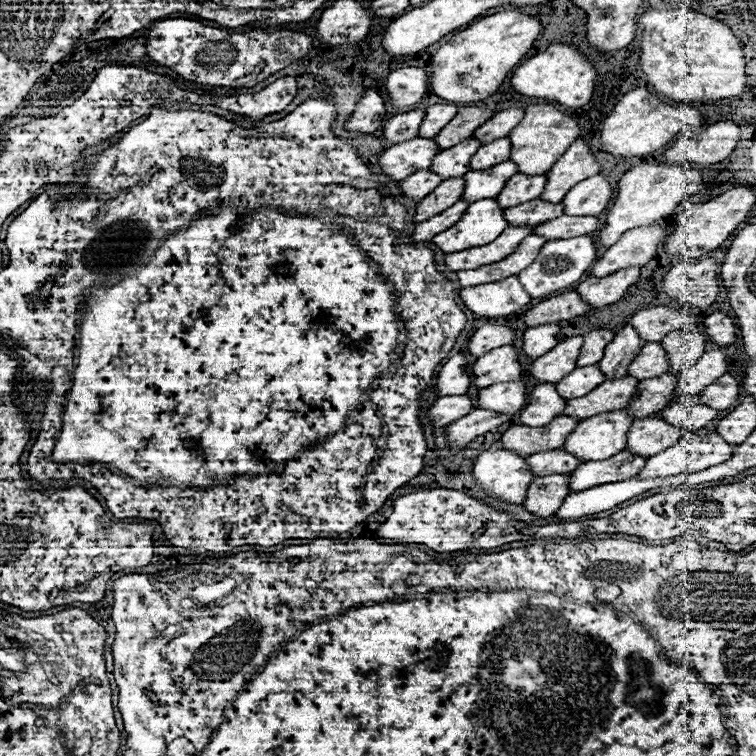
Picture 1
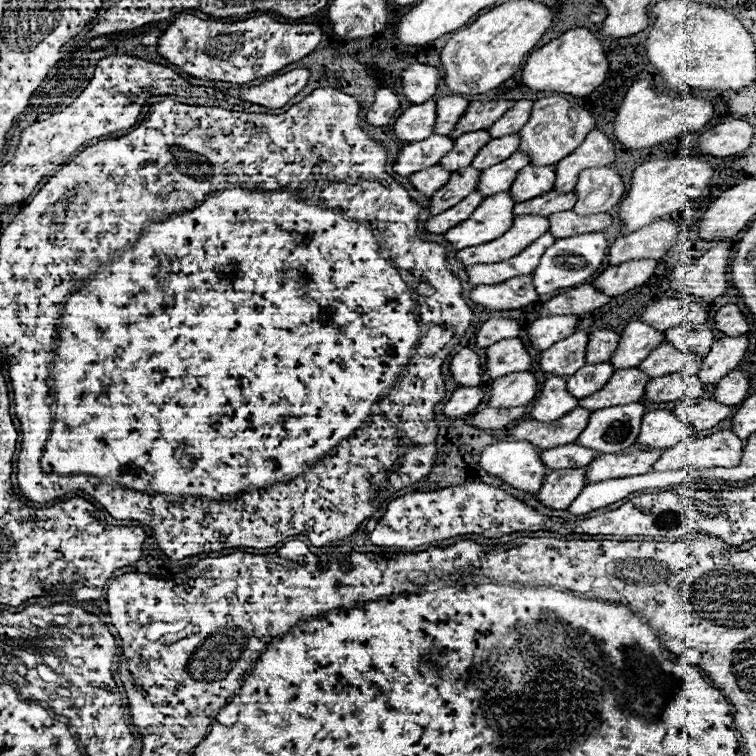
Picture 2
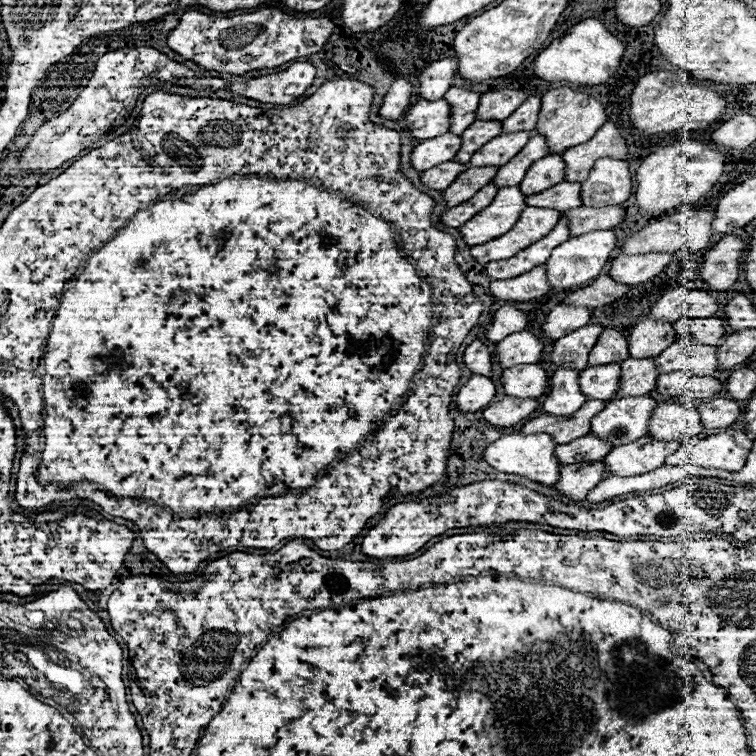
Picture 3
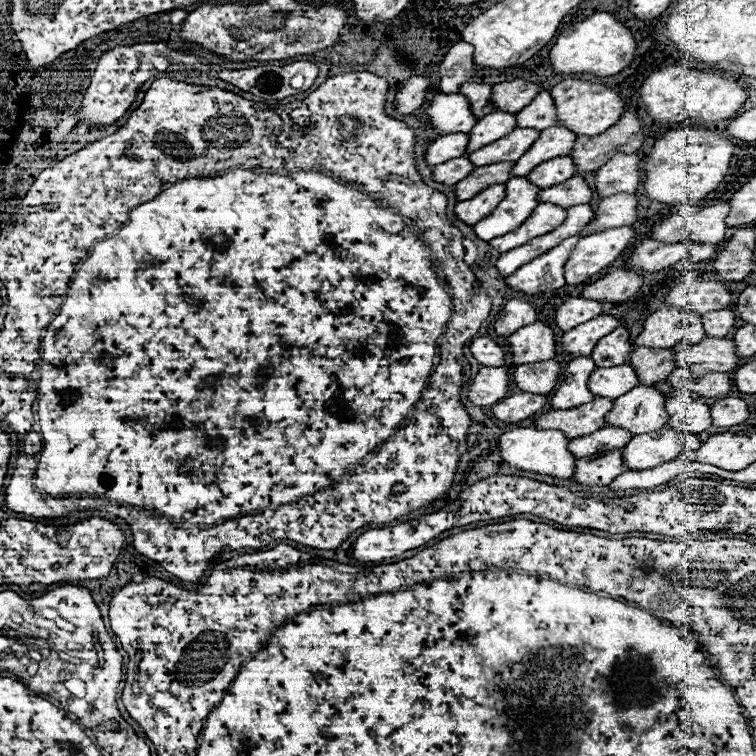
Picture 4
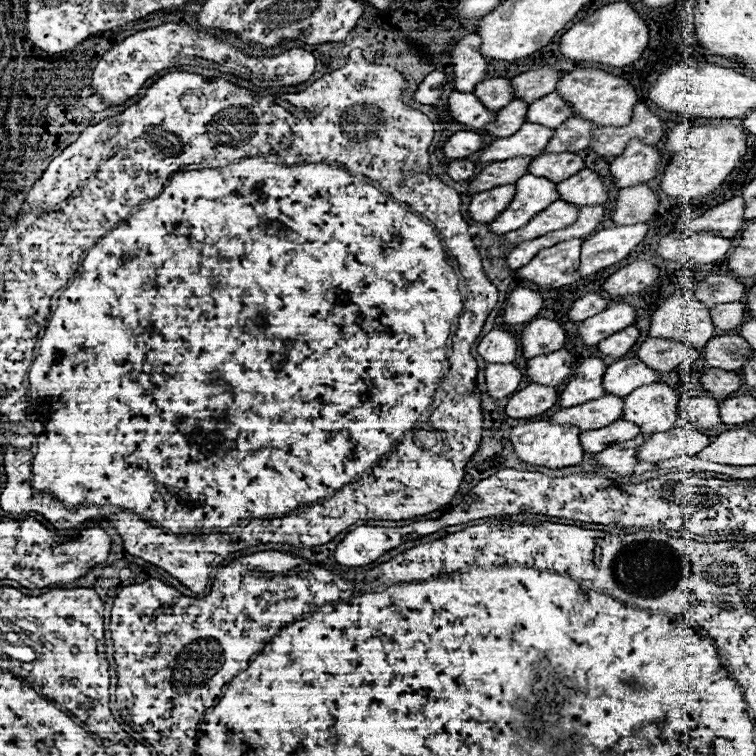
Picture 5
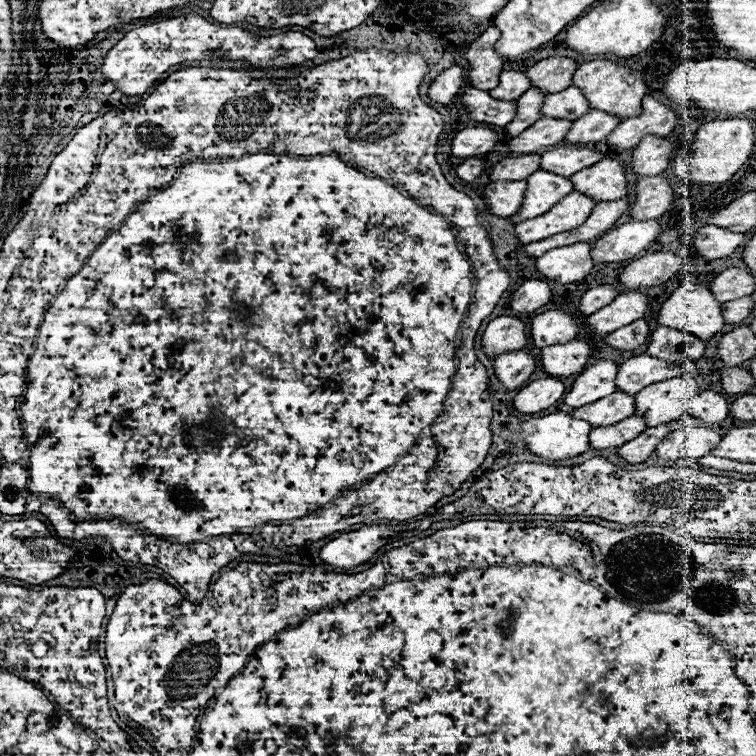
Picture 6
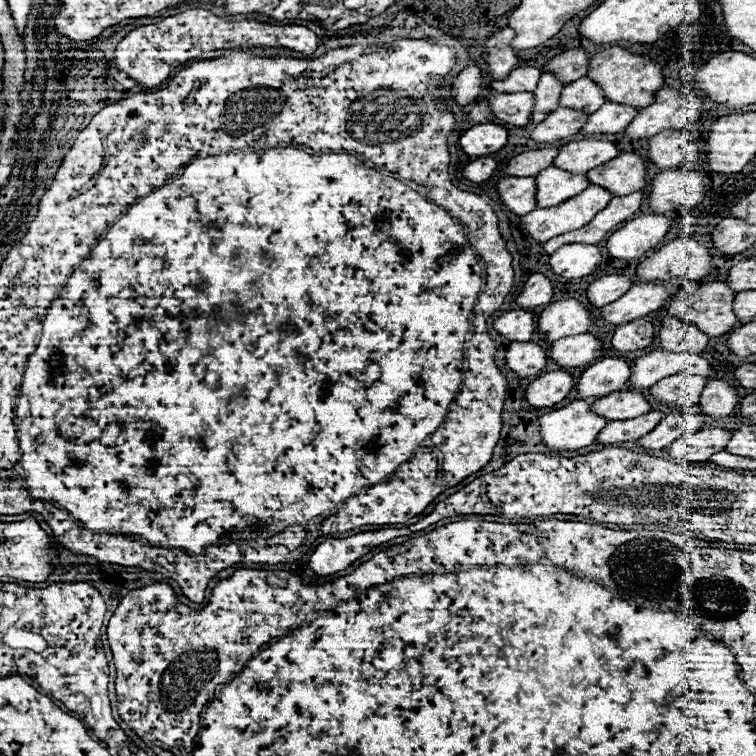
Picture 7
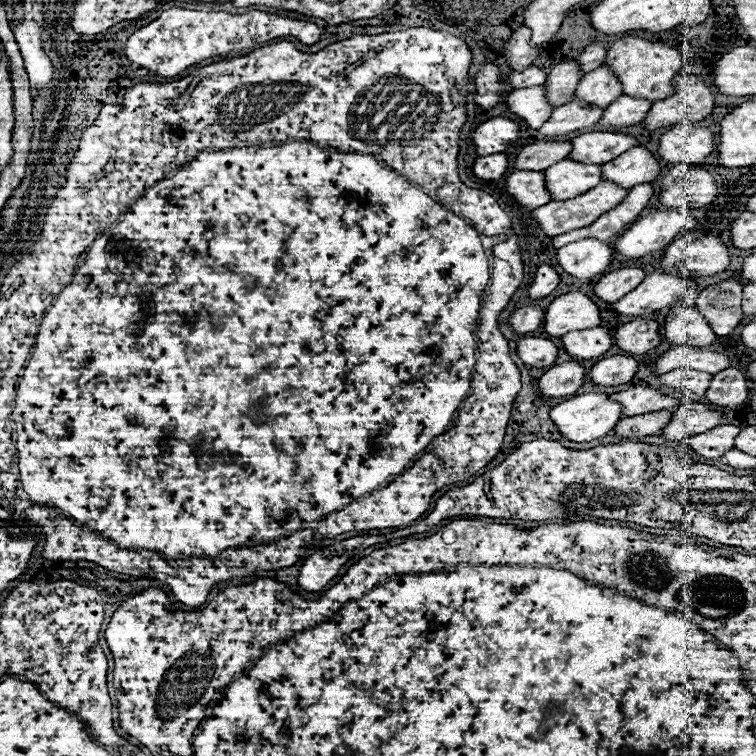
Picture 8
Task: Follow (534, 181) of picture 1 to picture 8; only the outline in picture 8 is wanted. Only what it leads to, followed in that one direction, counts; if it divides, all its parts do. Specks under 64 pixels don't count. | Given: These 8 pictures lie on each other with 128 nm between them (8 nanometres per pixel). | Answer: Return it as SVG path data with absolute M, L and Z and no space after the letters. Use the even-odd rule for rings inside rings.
M586 132L572 140L572 160L580 160L584 164L604 164L614 160L628 148L634 148L638 142L634 136L620 132Z

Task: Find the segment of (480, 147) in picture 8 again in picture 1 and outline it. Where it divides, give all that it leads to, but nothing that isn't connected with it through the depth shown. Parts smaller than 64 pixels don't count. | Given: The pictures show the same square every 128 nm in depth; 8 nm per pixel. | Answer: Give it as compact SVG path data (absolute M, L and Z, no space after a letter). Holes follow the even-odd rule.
M416 138L412 142L400 142L384 150L378 158L378 164L390 178L404 180L416 170L430 168L430 162L438 152L440 148L432 138Z

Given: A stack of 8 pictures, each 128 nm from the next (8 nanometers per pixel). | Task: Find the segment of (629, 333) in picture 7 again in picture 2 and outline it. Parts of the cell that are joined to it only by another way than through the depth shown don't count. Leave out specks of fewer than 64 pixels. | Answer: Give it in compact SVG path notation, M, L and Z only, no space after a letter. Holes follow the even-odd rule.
M594 330L590 334L590 342L586 348L586 364L600 364L608 362L620 342L620 334L612 330Z

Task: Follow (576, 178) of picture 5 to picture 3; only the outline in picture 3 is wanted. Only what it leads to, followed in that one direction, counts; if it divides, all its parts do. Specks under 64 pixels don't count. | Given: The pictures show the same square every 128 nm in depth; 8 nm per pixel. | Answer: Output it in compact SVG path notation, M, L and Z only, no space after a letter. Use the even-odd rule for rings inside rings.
M560 182L544 192L528 196L528 206L554 208L560 212L568 212L572 208L578 208L580 204L582 204L582 196L578 182Z

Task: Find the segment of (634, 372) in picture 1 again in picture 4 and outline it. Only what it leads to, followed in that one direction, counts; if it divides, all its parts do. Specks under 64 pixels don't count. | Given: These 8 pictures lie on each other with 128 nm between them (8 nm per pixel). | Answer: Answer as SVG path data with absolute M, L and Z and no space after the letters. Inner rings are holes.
M704 338L700 344L690 344L686 354L682 344L674 346L674 360L678 366L688 366L694 372L732 372L740 358L736 356L736 344L732 338Z

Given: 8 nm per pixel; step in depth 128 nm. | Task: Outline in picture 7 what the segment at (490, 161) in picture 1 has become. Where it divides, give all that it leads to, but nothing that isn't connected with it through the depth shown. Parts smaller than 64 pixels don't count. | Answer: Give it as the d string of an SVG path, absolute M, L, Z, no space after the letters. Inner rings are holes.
M558 108L550 112L546 120L536 124L532 128L532 140L534 142L556 142L568 136L574 136L580 132L584 122L588 120L588 114L574 110L574 108Z

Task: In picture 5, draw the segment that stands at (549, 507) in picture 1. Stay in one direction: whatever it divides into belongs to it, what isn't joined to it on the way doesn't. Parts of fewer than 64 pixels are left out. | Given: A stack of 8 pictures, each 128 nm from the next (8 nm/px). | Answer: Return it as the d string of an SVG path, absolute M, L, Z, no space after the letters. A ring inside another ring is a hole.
M640 434L628 442L614 444L610 448L606 448L604 452L598 452L594 458L598 460L598 464L606 466L608 470L612 470L620 476L628 476L628 474L632 474L632 468L638 464L636 452L648 440L648 436L650 434Z

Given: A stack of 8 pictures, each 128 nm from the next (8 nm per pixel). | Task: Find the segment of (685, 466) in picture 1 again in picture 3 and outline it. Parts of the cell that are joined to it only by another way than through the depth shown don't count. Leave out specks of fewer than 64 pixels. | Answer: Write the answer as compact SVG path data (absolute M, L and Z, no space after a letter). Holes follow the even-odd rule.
M728 430L722 434L714 434L704 440L698 440L696 444L684 442L676 450L676 454L668 456L666 464L690 462L694 466L738 472L746 464L752 444L754 444L754 440L748 434Z

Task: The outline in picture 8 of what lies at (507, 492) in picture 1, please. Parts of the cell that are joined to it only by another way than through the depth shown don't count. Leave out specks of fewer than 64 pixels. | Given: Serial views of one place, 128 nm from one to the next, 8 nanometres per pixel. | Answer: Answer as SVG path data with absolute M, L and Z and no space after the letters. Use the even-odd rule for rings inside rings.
M604 392L576 394L564 400L562 404L554 406L550 412L550 418L558 426L558 432L564 434L564 438L574 442L590 442L606 436L616 426L616 422L622 418L622 404L610 400L610 394L604 394Z

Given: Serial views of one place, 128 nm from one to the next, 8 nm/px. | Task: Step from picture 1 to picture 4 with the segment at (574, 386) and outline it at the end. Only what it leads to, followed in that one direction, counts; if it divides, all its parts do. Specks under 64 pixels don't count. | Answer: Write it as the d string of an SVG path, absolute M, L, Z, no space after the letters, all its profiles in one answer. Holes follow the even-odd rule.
M620 364L620 366L610 366L610 368L596 368L590 376L588 388L596 392L596 396L602 398L620 398L624 392L630 392L640 384L636 370L630 364Z

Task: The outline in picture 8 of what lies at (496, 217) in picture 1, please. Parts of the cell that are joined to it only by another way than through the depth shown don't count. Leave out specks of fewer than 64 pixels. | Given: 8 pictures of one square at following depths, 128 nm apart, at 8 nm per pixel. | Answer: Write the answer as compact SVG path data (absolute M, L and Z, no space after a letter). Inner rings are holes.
M570 158L556 162L544 174L548 180L548 190L552 194L552 200L566 200L584 194L586 190L602 182L600 164L580 164Z

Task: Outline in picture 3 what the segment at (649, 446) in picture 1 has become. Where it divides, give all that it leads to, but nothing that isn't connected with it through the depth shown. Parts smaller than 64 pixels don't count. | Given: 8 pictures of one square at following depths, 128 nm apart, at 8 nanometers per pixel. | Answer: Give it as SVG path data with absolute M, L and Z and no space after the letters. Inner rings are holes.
M692 402L659 403L648 426L648 434L658 436L658 440L684 440L702 430L700 412Z

